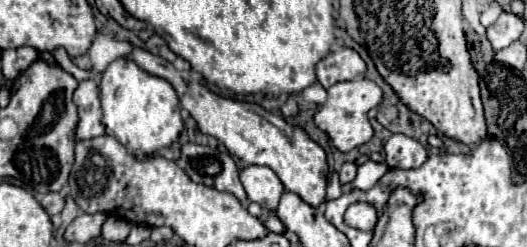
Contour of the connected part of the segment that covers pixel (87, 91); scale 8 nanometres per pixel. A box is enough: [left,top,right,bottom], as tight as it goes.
[73,80,105,140]

